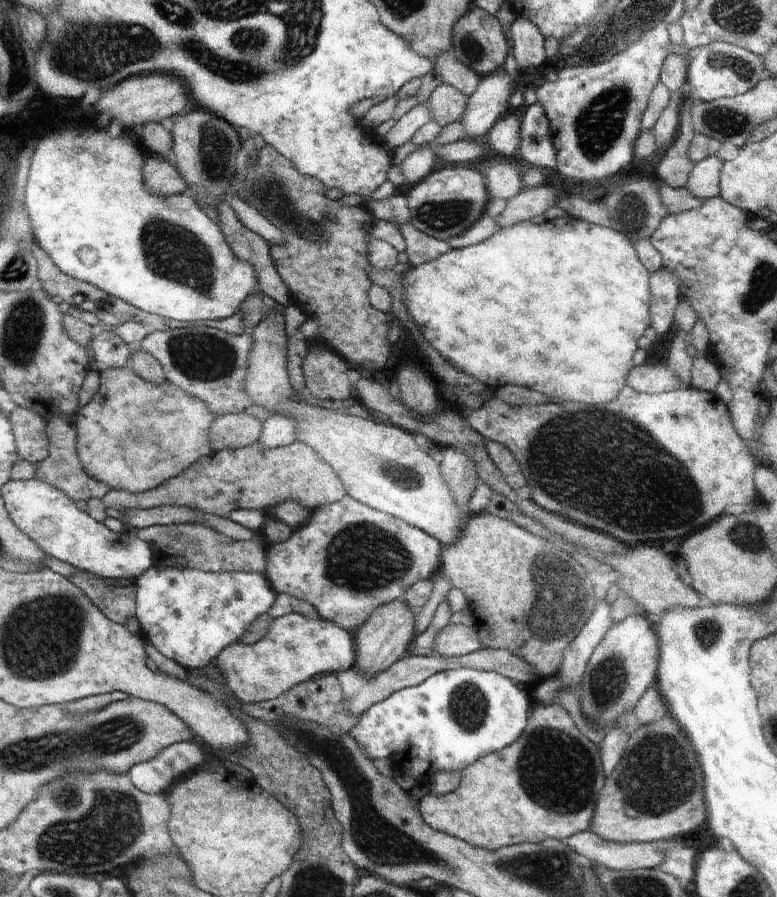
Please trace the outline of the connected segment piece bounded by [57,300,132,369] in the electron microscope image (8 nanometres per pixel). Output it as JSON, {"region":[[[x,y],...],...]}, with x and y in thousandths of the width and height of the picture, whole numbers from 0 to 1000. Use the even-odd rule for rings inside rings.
{"region":[[[77,337],[75,346],[82,351],[93,351],[100,357],[106,357],[121,368],[116,381],[111,386],[112,397],[116,401],[131,405],[138,410],[158,410],[166,407],[170,388],[152,375],[147,369],[139,368],[139,363],[129,359],[121,350],[111,348],[111,346],[100,346],[98,341],[90,341],[85,337]]]}

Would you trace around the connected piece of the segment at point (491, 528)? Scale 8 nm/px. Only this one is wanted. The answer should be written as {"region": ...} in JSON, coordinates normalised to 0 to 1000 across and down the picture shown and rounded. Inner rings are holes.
{"region":[[[628,571],[600,576],[593,596],[582,606],[568,608],[566,618],[569,619],[566,637],[571,638],[571,642],[577,644],[577,649],[582,651],[582,656],[589,656],[600,666],[604,673],[602,679],[613,688],[614,695],[610,700],[613,705],[615,705],[615,711],[618,711],[623,724],[655,725],[659,729],[664,729],[667,734],[674,734],[674,736],[685,742],[685,749],[692,754],[694,758],[713,754],[721,745],[726,725],[731,722],[734,715],[749,702],[749,699],[761,687],[770,669],[764,662],[764,651],[761,650],[754,641],[757,635],[735,618],[726,615],[726,613],[716,609],[716,606],[710,606],[707,602],[700,602],[700,600],[695,600],[692,596],[680,593],[677,590],[672,589],[672,586],[662,584],[659,580],[644,577]]]}

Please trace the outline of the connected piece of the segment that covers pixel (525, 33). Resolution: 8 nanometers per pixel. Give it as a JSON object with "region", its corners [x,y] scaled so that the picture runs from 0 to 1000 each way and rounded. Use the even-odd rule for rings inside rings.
{"region":[[[674,18],[665,19],[659,25],[659,61],[662,62],[669,81],[689,75],[701,74],[705,65],[700,57],[701,40]]]}

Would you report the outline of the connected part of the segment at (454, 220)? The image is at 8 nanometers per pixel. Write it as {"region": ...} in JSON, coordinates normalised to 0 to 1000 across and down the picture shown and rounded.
{"region":[[[579,184],[560,187],[551,196],[537,203],[525,221],[528,250],[546,261],[566,269],[592,263],[623,240],[632,223],[625,211],[625,200],[618,192],[600,185]]]}

